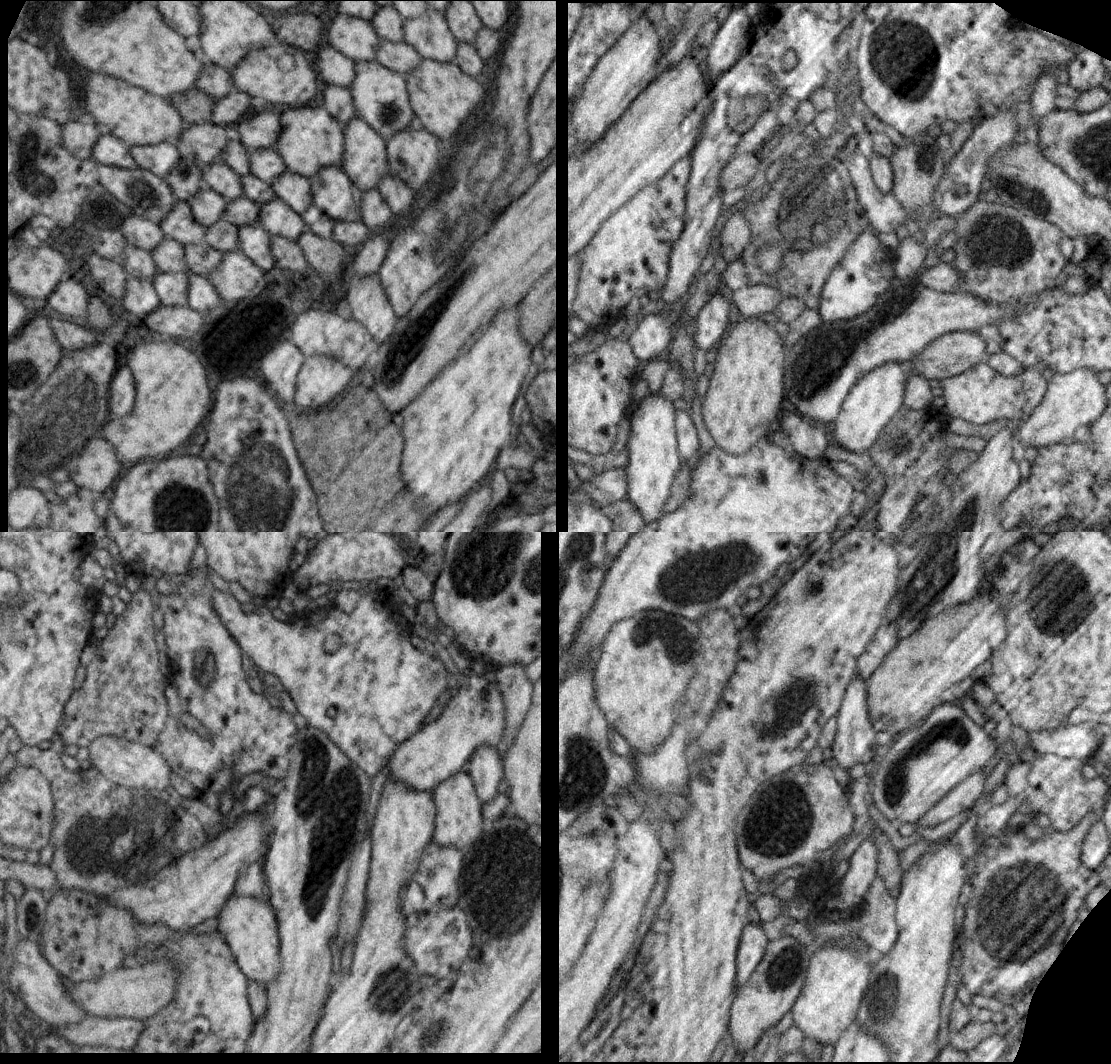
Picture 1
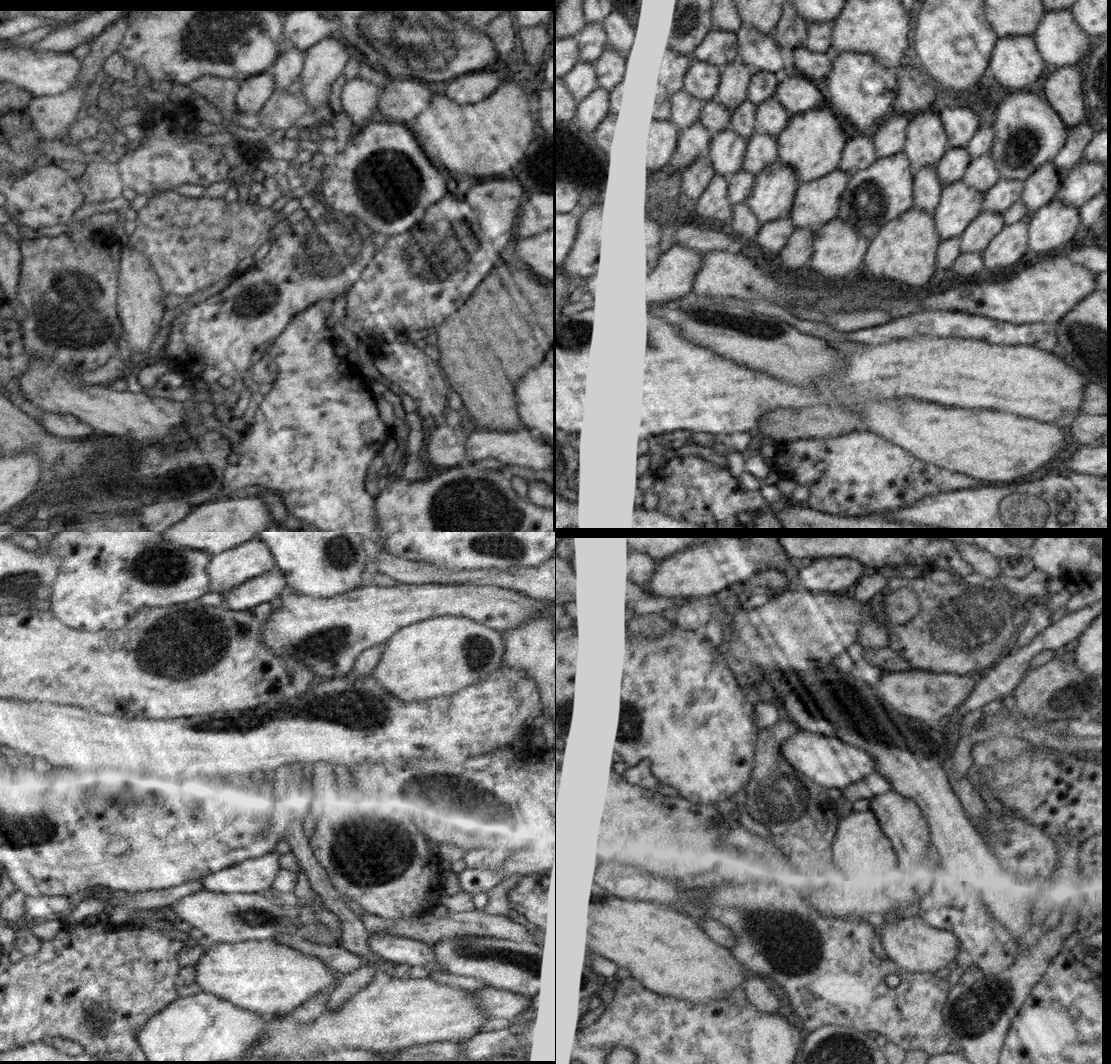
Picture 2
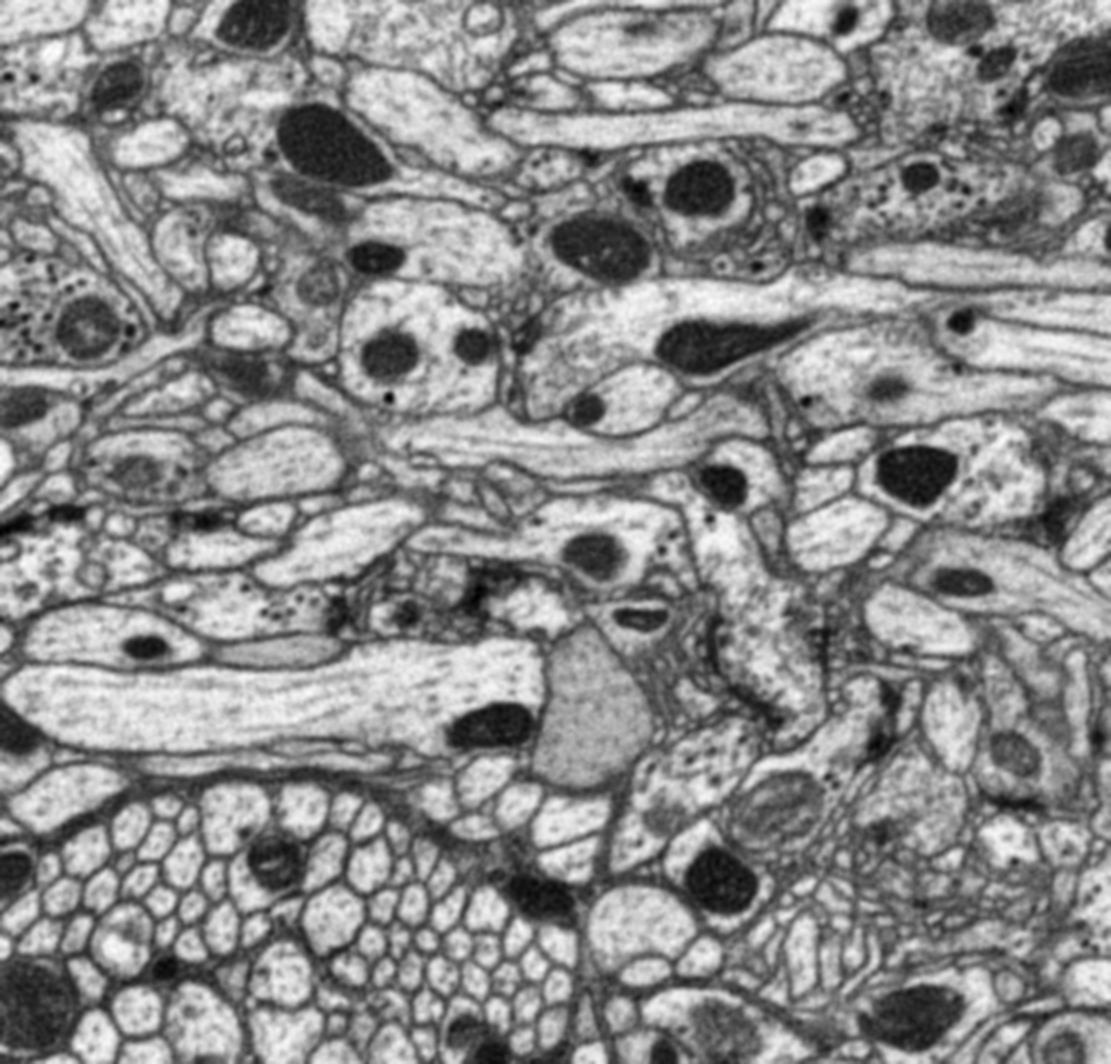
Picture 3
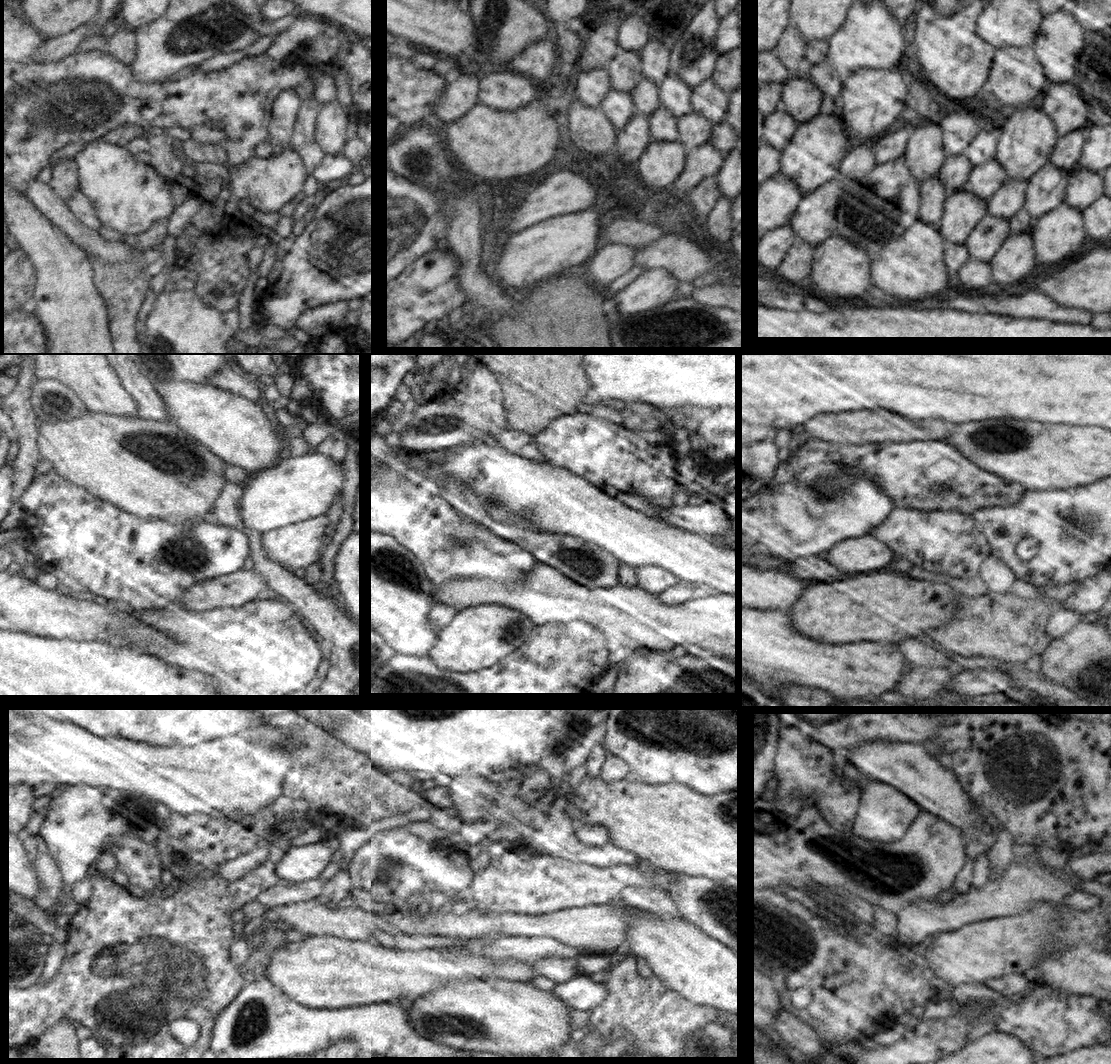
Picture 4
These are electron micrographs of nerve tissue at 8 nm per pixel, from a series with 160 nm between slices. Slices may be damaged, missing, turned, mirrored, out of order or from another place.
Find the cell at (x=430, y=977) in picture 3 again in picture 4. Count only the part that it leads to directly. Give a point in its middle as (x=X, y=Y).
(x=708, y=101)

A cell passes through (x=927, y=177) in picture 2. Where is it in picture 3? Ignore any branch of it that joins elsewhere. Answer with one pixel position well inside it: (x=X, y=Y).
(x=213, y=881)

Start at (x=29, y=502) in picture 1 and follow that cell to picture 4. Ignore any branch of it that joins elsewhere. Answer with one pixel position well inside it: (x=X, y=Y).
(x=330, y=127)

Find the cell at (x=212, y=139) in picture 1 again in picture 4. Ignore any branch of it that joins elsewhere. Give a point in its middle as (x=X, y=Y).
(x=762, y=65)

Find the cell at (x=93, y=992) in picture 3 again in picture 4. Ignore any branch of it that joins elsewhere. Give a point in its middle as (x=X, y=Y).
(x=1063, y=103)

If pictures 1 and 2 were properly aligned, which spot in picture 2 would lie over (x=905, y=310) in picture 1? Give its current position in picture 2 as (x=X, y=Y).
(x=905, y=749)

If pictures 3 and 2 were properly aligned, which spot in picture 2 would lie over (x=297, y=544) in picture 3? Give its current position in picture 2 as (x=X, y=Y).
(x=818, y=542)

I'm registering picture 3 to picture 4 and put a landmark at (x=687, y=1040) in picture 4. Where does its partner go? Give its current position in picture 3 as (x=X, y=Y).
(x=391, y=25)

